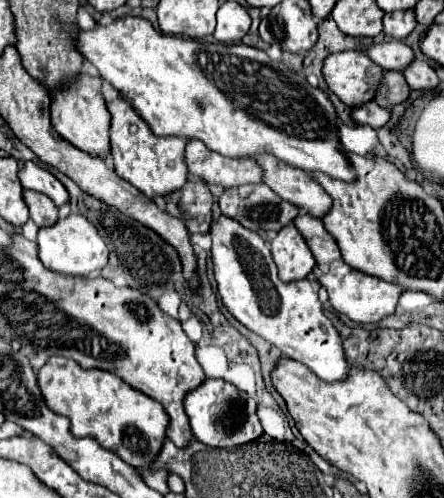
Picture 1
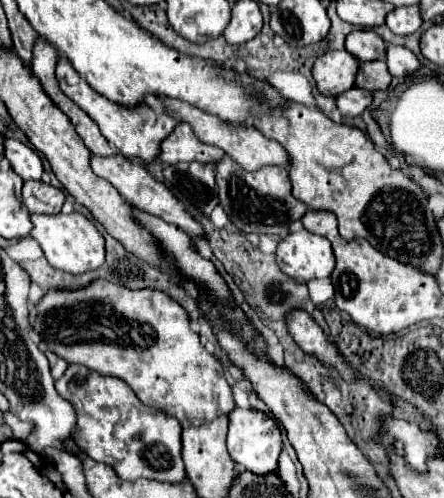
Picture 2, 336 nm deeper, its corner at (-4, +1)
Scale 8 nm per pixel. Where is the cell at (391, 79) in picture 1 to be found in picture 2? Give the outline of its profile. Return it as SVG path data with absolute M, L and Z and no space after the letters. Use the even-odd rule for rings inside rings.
M368 61L358 67L356 85L368 91L378 91L378 89L386 89L390 85L390 79L392 77L384 61Z

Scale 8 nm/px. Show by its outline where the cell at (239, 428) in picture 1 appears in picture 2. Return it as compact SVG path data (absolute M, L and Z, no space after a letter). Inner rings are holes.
M236 407L230 413L230 429L228 429L228 453L230 457L240 463L242 467L250 469L252 473L266 475L278 467L278 457L282 453L282 435L276 421L254 409L240 409Z

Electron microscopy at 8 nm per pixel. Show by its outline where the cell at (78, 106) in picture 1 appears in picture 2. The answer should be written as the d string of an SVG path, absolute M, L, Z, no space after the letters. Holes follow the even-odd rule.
M116 155L116 157L92 157L92 171L106 179L108 183L114 185L114 189L132 205L132 207L138 207L140 211L144 213L150 213L150 215L156 215L160 219L164 219L166 223L174 223L178 227L182 227L182 231L192 239L194 247L198 245L198 241L204 239L204 233L202 233L202 225L198 225L198 221L186 211L186 207L170 193L170 189L156 181L142 165L134 165L130 163L126 157L122 155Z

